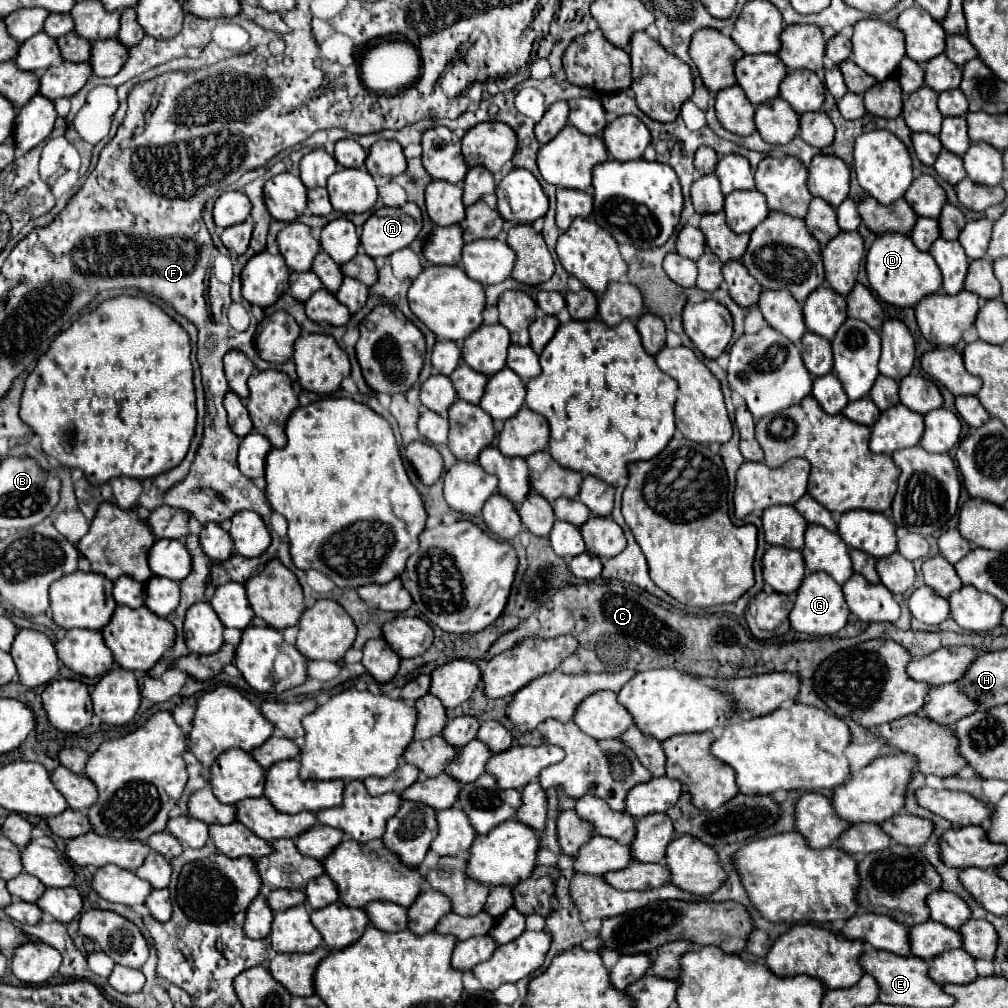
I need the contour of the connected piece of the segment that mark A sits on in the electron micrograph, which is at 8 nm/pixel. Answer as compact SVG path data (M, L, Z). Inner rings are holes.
M416 203L402 207L376 209L362 227L360 243L366 255L388 257L398 249L408 247L422 229L422 215Z

